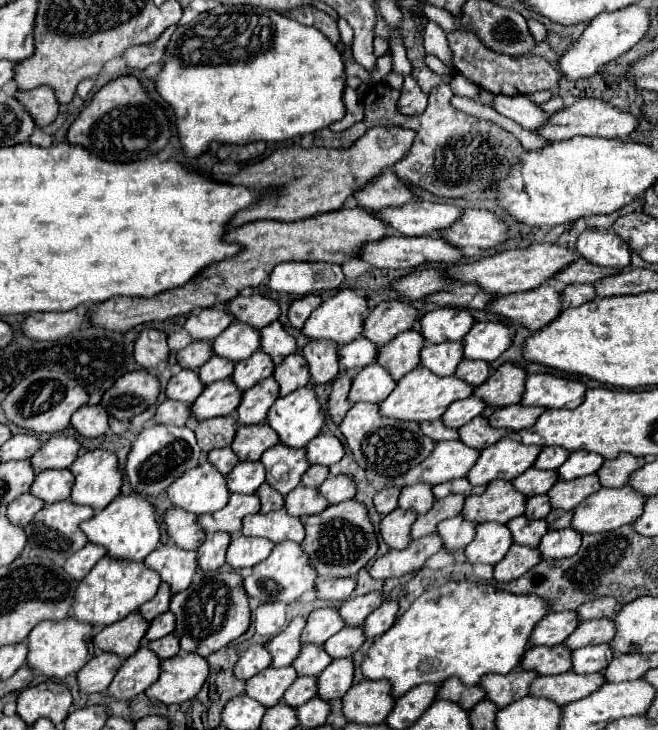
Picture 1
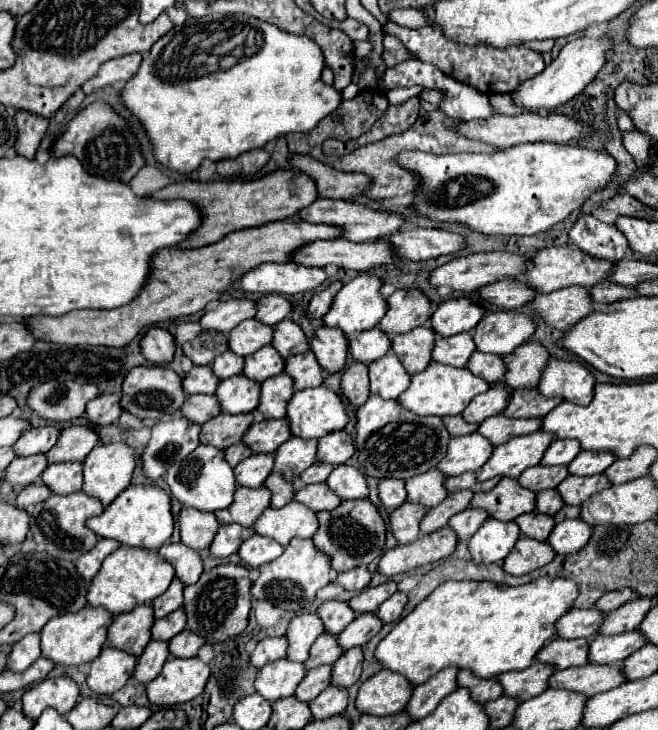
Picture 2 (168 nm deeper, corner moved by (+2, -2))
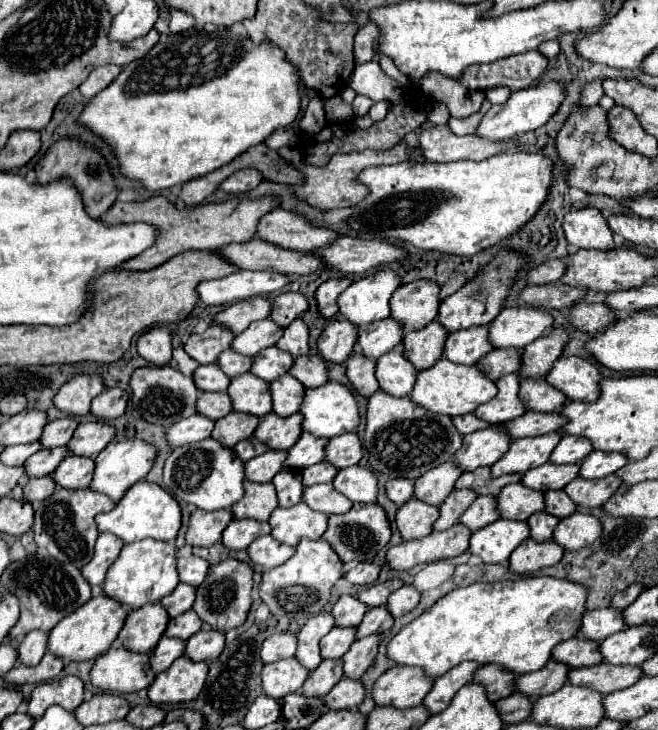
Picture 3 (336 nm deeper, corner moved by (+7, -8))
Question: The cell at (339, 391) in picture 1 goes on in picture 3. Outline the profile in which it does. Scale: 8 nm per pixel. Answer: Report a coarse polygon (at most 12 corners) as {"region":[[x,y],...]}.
{"region":[[354,352],[346,360],[346,374],[362,396],[380,388],[376,360]]}

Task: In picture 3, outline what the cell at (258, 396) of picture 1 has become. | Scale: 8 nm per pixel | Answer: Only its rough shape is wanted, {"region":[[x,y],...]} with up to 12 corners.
{"region":[[290,374],[270,382],[274,412],[300,410],[306,388]]}

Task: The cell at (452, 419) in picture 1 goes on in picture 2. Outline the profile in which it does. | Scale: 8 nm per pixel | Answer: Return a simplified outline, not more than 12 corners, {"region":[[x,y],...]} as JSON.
{"region":[[489,388],[461,412],[469,424],[499,414],[507,406],[503,388]]}

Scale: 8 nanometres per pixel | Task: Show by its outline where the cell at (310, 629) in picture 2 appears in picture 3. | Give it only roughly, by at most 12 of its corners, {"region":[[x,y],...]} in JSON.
{"region":[[328,612],[298,632],[296,658],[308,670],[322,662],[320,638],[336,626]]}

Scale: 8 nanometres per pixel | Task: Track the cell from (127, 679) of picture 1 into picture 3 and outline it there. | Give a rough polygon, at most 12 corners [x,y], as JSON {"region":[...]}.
{"region":[[164,634],[150,652],[152,670],[170,668],[184,654],[184,640]]}

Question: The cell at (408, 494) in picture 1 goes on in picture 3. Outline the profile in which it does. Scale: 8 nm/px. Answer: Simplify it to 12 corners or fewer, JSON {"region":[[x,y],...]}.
{"region":[[454,460],[416,480],[414,498],[440,506],[464,470]]}

